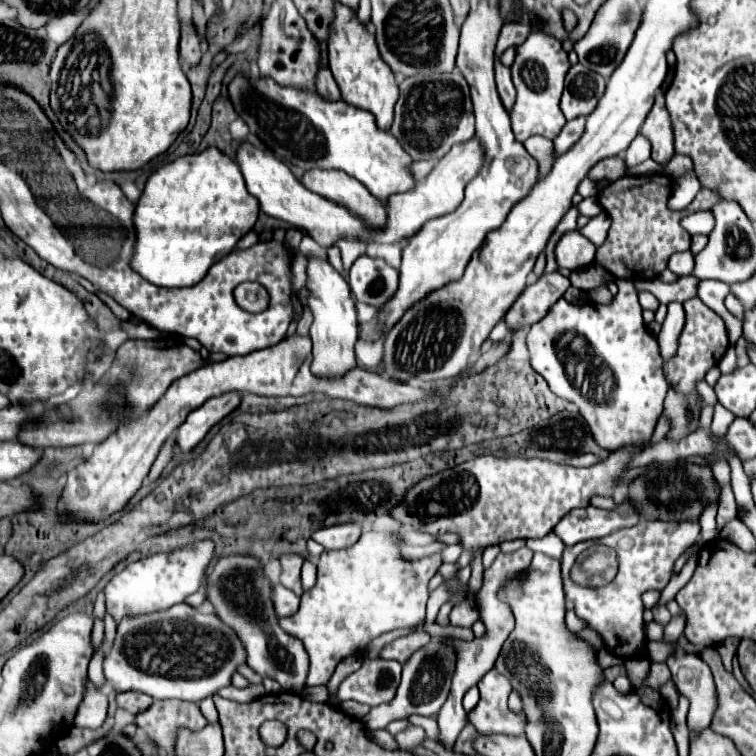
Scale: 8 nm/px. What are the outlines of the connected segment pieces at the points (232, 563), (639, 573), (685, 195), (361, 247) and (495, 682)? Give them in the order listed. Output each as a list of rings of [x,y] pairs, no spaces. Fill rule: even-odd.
[[[230,555],[218,559],[212,575],[212,585],[208,587],[208,601],[216,607],[216,615],[232,627],[248,653],[248,665],[262,677],[276,679],[282,685],[282,691],[292,691],[300,695],[306,687],[308,677],[308,653],[304,645],[280,629],[278,617],[272,607],[272,585],[264,577],[260,563],[250,555]]]
[[[640,519],[634,527],[626,527],[620,531],[614,531],[612,535],[606,535],[604,539],[598,541],[589,540],[577,543],[572,547],[567,547],[561,557],[561,573],[563,579],[566,599],[574,601],[576,615],[580,619],[586,619],[592,629],[596,629],[608,651],[612,651],[618,657],[634,657],[644,651],[644,621],[642,621],[642,593],[648,589],[658,589],[662,591],[670,577],[672,577],[672,567],[676,559],[692,547],[700,537],[700,523],[698,521],[650,521],[650,519]],[[594,544],[608,545],[618,553],[618,573],[612,583],[590,589],[590,587],[580,587],[570,578],[571,568],[580,553]]]
[[[688,171],[686,175],[678,177],[674,183],[674,191],[670,197],[670,205],[674,209],[684,209],[700,191],[700,183],[696,183],[696,175],[694,171]]]
[[[338,239],[336,241],[336,247],[340,249],[340,255],[342,255],[342,261],[344,261],[344,269],[348,271],[352,267],[352,263],[366,253],[366,241],[362,239]]]
[[[496,669],[488,671],[480,679],[478,689],[480,689],[480,701],[468,713],[468,719],[482,735],[520,735],[520,733],[524,733],[522,717],[512,715],[512,711],[508,711],[508,707],[506,707],[506,697],[510,695],[510,683],[508,683],[508,679],[504,679],[504,675],[500,675]]]

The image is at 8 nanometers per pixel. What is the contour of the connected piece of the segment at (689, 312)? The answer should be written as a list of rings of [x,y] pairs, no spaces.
[[[698,297],[686,301],[684,309],[686,309],[686,325],[680,335],[680,347],[678,347],[676,357],[664,365],[664,375],[676,391],[696,393],[696,381],[704,379],[706,371],[710,367],[718,365],[718,361],[722,359],[730,341],[728,341],[728,331],[726,331],[724,319],[718,313],[714,313],[708,305],[704,305]]]

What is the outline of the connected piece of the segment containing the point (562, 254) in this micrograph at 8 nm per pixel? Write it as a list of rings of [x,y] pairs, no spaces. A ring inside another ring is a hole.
[[[578,229],[566,231],[560,241],[556,243],[556,263],[564,269],[582,269],[594,263],[596,247],[592,241],[588,241]]]

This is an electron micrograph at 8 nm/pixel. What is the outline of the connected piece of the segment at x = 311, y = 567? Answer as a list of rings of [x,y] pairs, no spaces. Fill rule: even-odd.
[[[306,559],[302,565],[302,587],[310,589],[316,583],[316,563]]]

